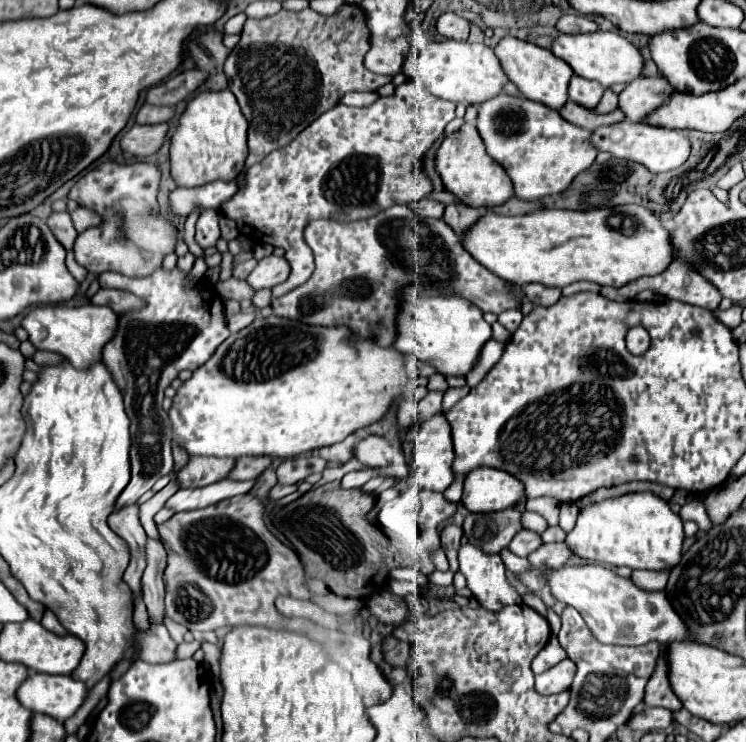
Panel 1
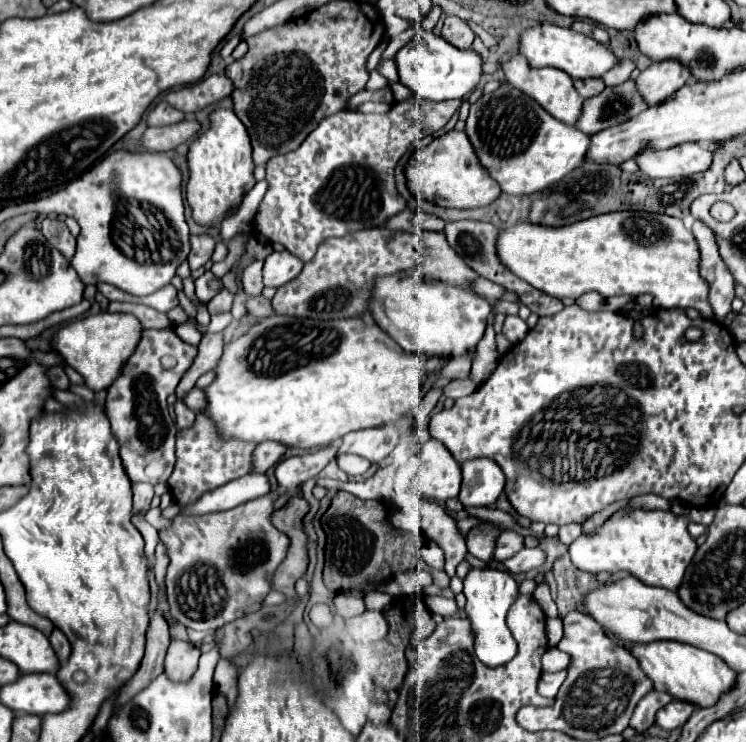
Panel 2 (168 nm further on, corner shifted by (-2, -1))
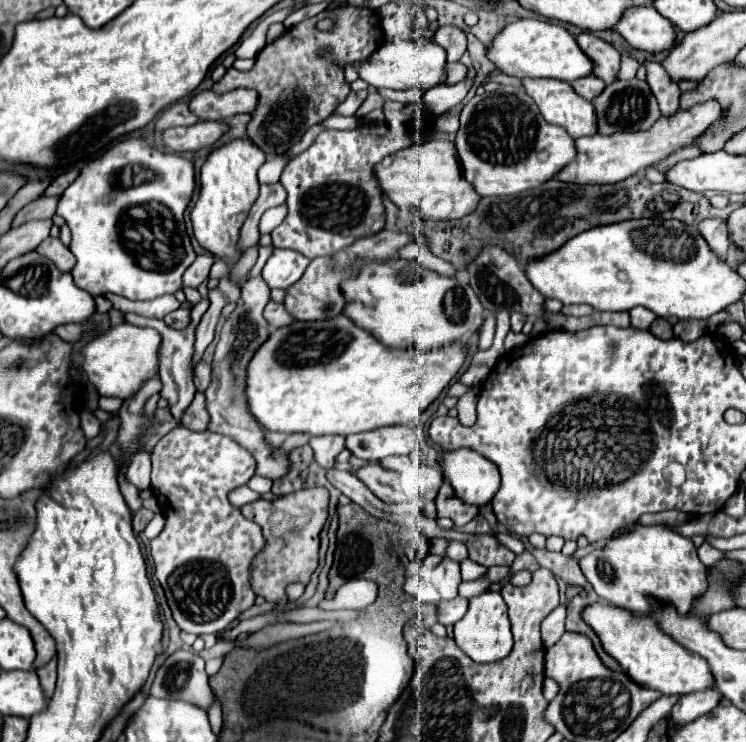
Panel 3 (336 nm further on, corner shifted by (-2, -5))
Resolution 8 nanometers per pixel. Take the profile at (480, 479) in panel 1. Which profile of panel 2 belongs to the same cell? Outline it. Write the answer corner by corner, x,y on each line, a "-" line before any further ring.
470,460
462,464
462,490
458,500
464,506
490,506
504,492
504,484
504,472
494,460

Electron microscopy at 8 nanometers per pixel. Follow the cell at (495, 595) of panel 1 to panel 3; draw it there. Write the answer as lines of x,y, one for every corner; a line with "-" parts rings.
484,592
482,596
476,596
470,600
470,608
462,620
454,624
454,640
464,654
468,654
474,662
486,664
502,660
512,650
512,632
510,632
510,620
506,614
506,602
498,592

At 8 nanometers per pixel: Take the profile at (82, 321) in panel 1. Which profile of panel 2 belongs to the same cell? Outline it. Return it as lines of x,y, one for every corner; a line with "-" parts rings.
100,312
100,314
86,316
82,320
70,322
68,326
60,328
54,334
50,344
84,378
84,382
90,390
100,392
116,380
124,362
134,352
134,348
140,340
140,332
142,332
142,326
132,314

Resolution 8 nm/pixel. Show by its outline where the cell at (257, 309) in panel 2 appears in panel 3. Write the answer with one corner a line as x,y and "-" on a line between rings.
270,302
264,310
264,318
268,320
270,328
282,328
284,324
290,324
292,322
292,316
288,314
288,310
284,308
284,304
278,304
278,302

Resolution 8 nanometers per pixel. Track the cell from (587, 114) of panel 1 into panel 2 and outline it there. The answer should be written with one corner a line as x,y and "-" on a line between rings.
626,80
620,86
606,88
602,94
584,100
580,118
574,126
586,134
602,132
604,128
622,124
624,120
638,116
644,108
646,104
638,96
634,82

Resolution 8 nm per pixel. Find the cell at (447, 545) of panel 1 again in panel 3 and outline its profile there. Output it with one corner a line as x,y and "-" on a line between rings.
444,558
432,572
432,582
438,588
440,596
444,600
452,600
458,596
458,584
462,582
460,578
460,564
454,560

